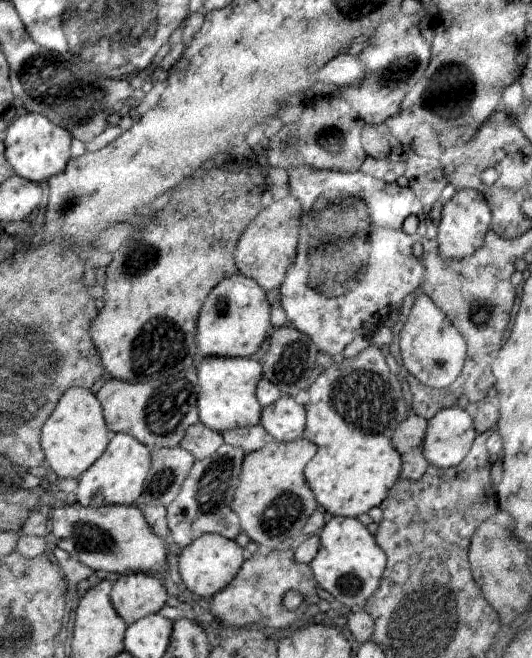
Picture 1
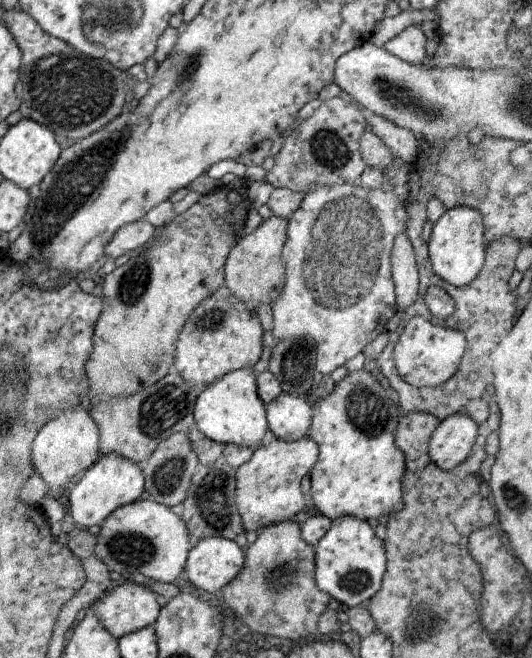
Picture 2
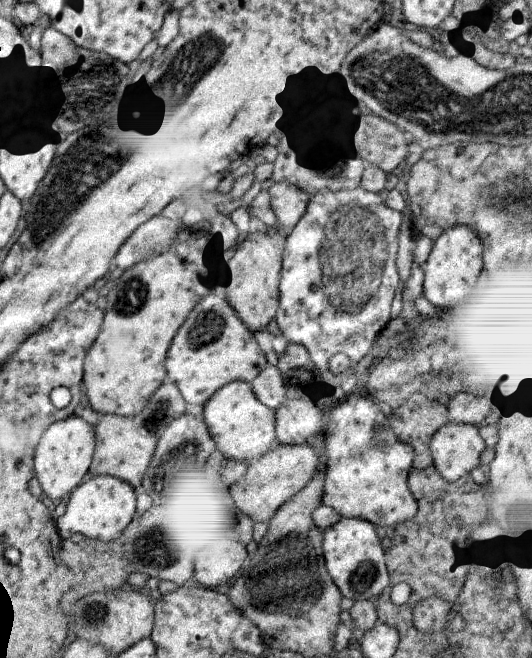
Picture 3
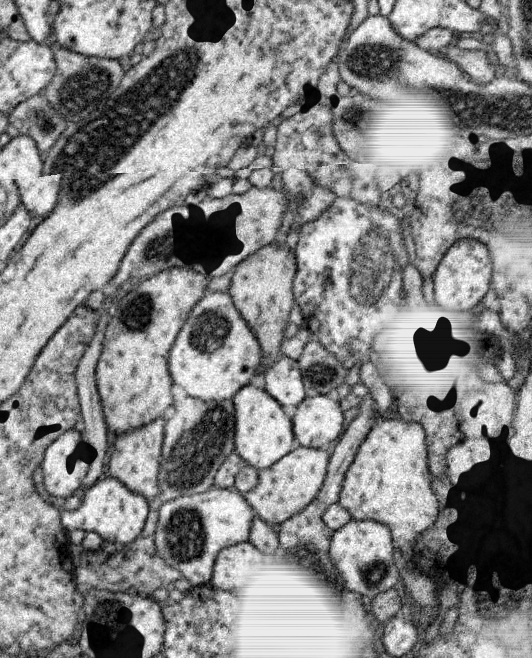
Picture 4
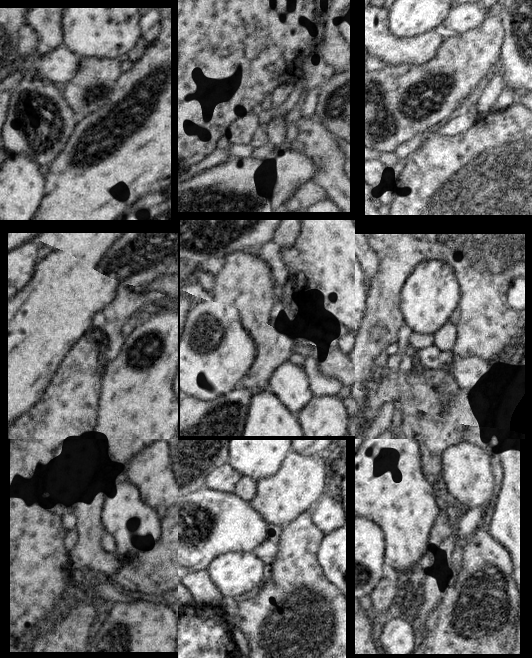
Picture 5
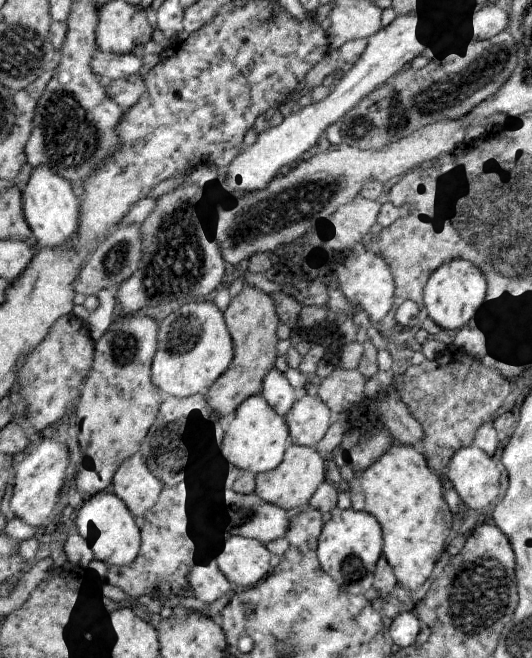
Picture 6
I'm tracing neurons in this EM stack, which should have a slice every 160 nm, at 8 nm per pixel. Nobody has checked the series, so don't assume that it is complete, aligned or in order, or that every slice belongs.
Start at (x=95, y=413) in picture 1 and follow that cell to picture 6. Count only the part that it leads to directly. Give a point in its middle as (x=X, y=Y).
(x=39, y=479)

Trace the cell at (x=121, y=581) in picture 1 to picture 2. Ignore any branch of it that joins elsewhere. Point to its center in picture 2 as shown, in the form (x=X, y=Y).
(x=129, y=607)

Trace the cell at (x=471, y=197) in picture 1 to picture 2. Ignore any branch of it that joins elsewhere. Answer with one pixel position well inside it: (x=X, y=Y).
(x=457, y=249)

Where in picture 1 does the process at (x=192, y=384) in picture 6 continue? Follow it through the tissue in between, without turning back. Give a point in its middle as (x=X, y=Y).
(x=235, y=319)

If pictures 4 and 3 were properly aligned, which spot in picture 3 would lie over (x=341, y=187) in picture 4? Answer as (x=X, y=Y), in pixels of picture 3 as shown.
(x=330, y=188)

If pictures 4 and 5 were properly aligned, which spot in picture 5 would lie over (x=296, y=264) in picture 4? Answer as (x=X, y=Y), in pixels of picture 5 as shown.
(x=275, y=256)

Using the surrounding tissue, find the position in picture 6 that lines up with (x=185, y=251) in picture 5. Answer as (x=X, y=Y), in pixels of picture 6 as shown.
(x=195, y=260)

